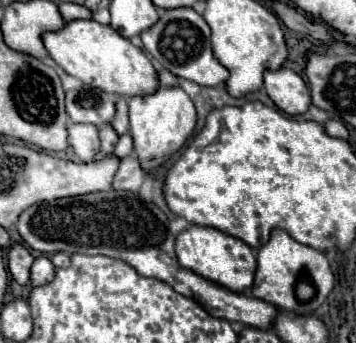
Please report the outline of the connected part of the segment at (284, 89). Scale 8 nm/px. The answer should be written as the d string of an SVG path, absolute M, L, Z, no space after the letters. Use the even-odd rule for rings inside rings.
M290 68L264 74L264 88L272 102L290 116L304 114L310 106L310 92L304 80Z

